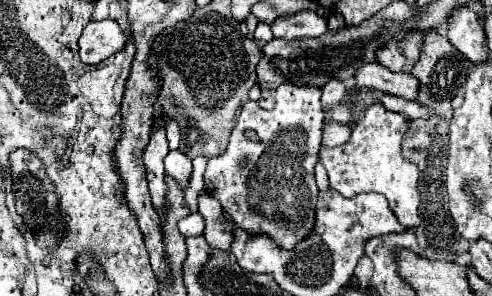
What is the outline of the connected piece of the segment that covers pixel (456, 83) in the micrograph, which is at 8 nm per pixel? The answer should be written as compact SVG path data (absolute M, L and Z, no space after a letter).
M430 30L424 36L422 48L420 48L420 58L410 70L420 80L418 104L428 106L428 108L436 108L442 100L454 98L458 94L458 90L462 88L462 84L466 82L466 74L468 74L470 66L472 66L472 62L462 52L458 52L440 30Z

